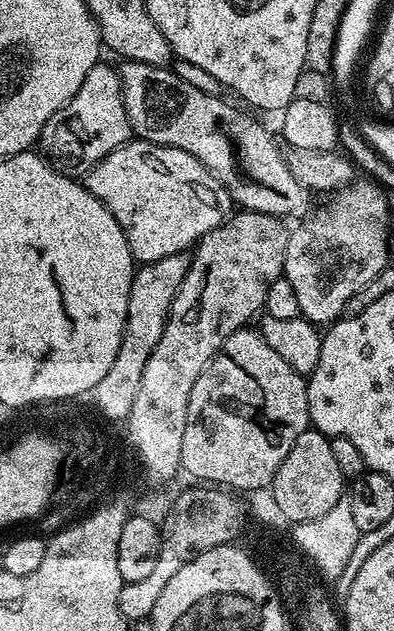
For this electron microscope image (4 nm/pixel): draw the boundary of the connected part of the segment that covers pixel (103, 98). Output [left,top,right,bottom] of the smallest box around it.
[38,61,132,177]

